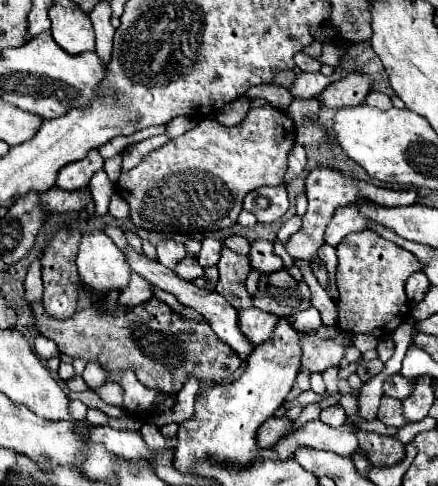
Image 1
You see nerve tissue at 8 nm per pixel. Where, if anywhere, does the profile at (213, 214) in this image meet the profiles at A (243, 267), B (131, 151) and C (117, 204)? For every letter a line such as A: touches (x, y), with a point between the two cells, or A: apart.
A: apart
B: touches (145, 156)
C: touches (126, 202)

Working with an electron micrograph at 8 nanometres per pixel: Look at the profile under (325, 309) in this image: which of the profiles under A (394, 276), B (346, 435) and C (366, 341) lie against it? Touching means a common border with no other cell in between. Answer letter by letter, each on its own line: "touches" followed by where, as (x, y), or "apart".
A: touches (338, 312)
B: apart
C: apart

